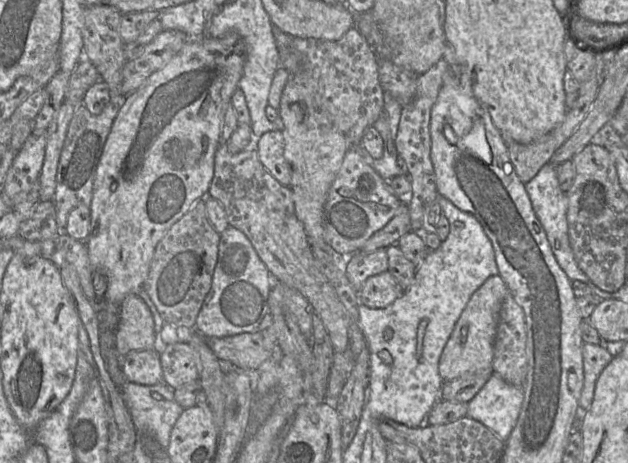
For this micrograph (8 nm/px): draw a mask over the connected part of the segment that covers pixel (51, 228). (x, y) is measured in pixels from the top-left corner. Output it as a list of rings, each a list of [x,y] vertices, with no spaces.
[[[40,201],[20,226],[19,235],[28,241],[42,241],[60,233],[53,201]]]

